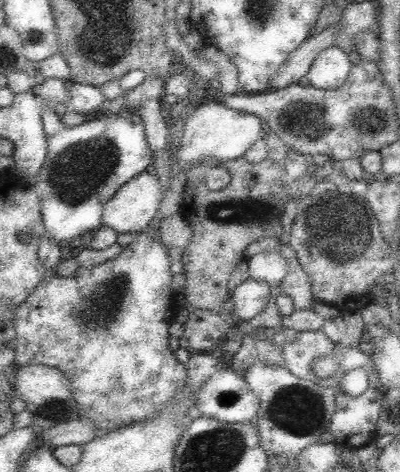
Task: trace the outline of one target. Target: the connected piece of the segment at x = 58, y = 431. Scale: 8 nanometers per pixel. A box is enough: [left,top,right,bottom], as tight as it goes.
[41,418,100,446]

